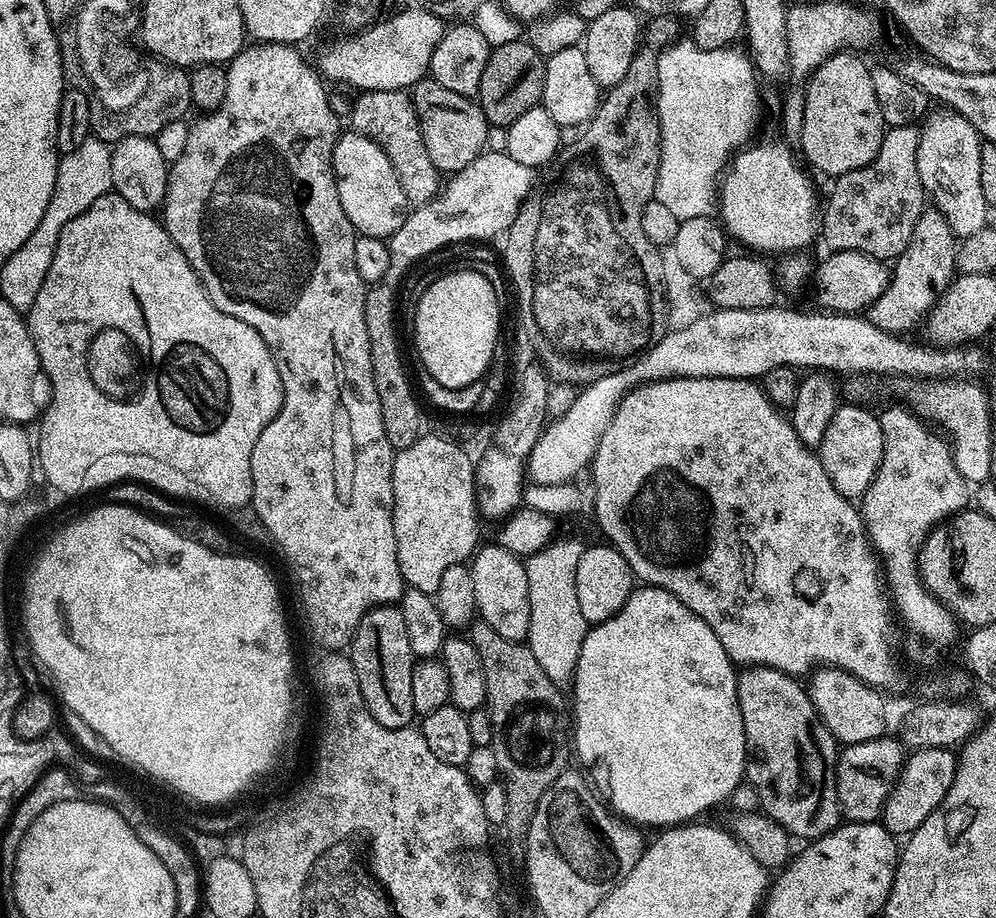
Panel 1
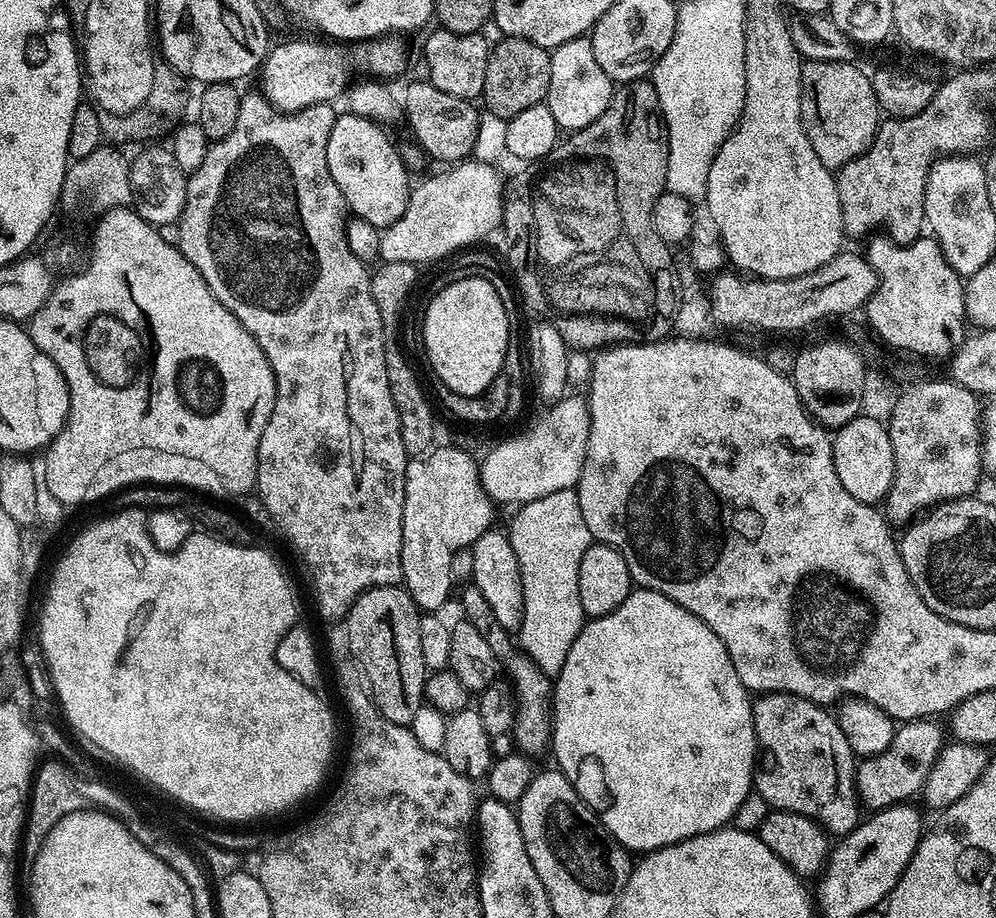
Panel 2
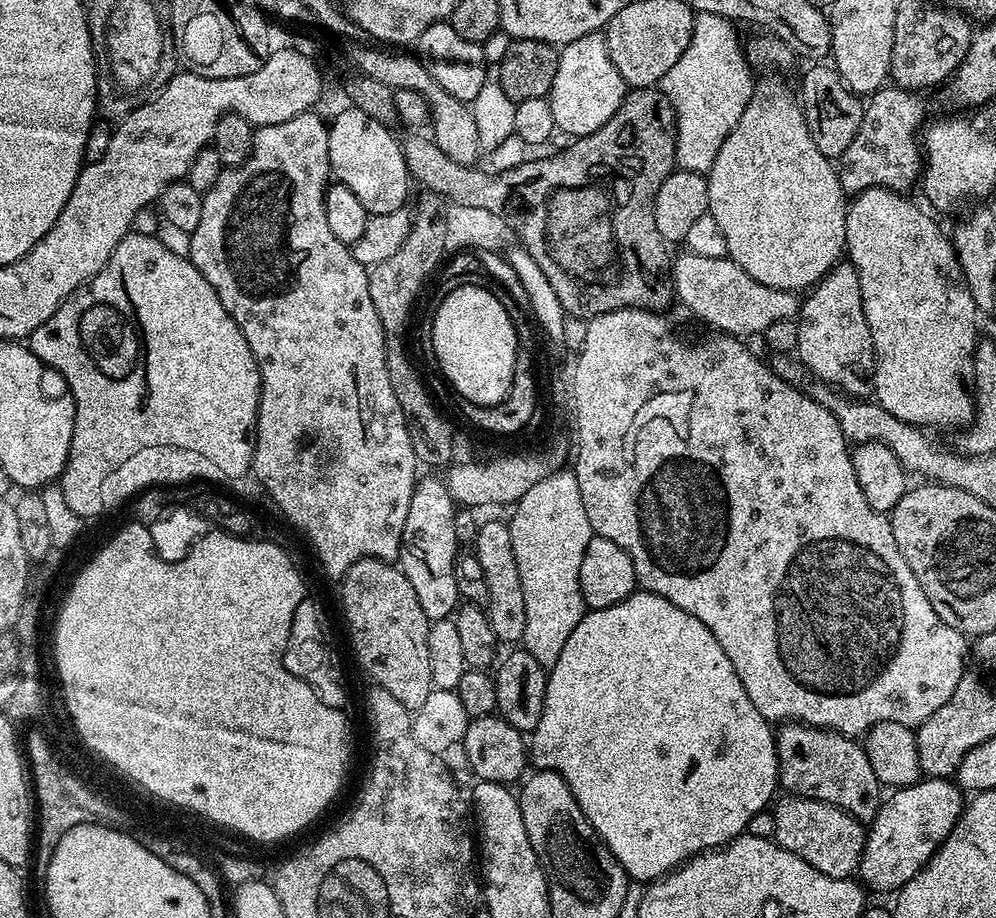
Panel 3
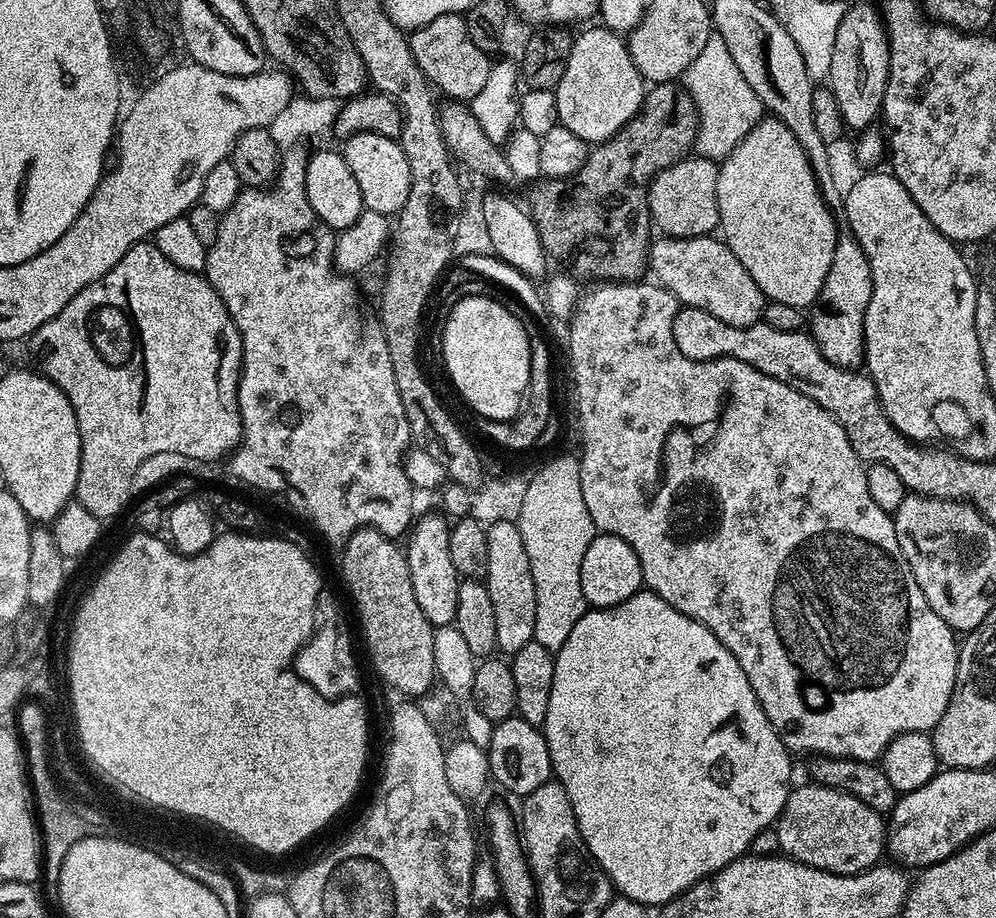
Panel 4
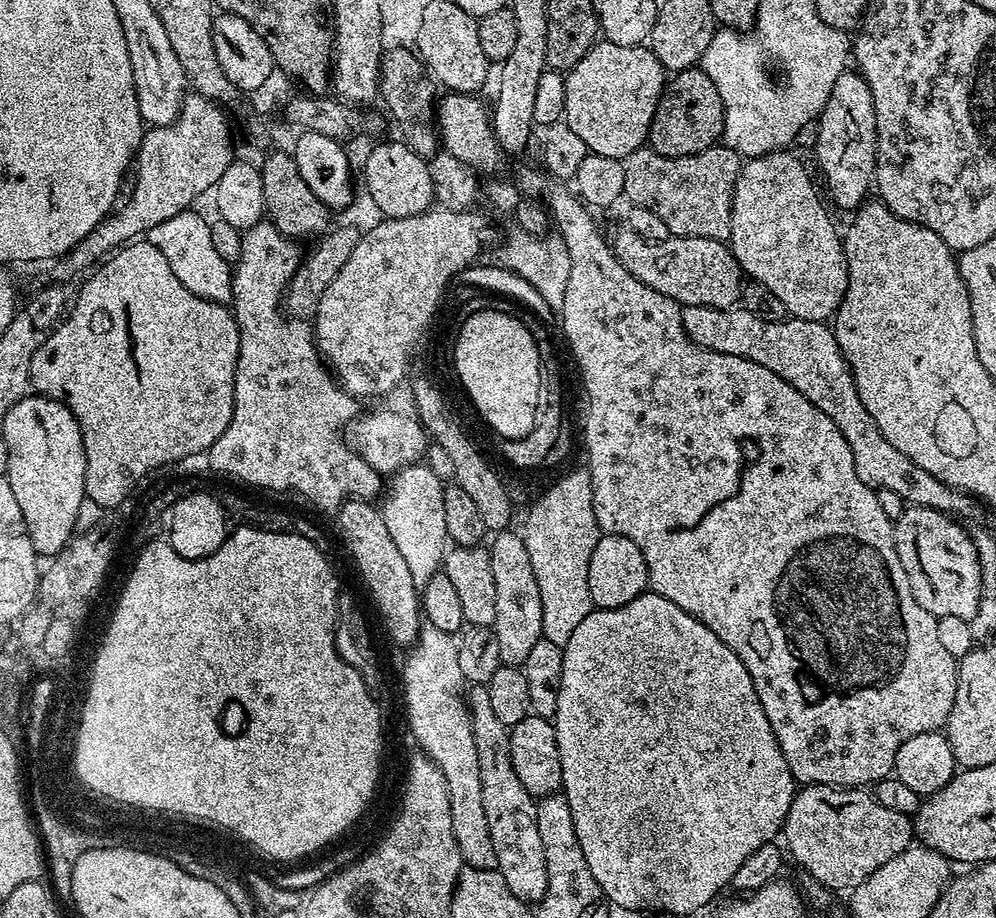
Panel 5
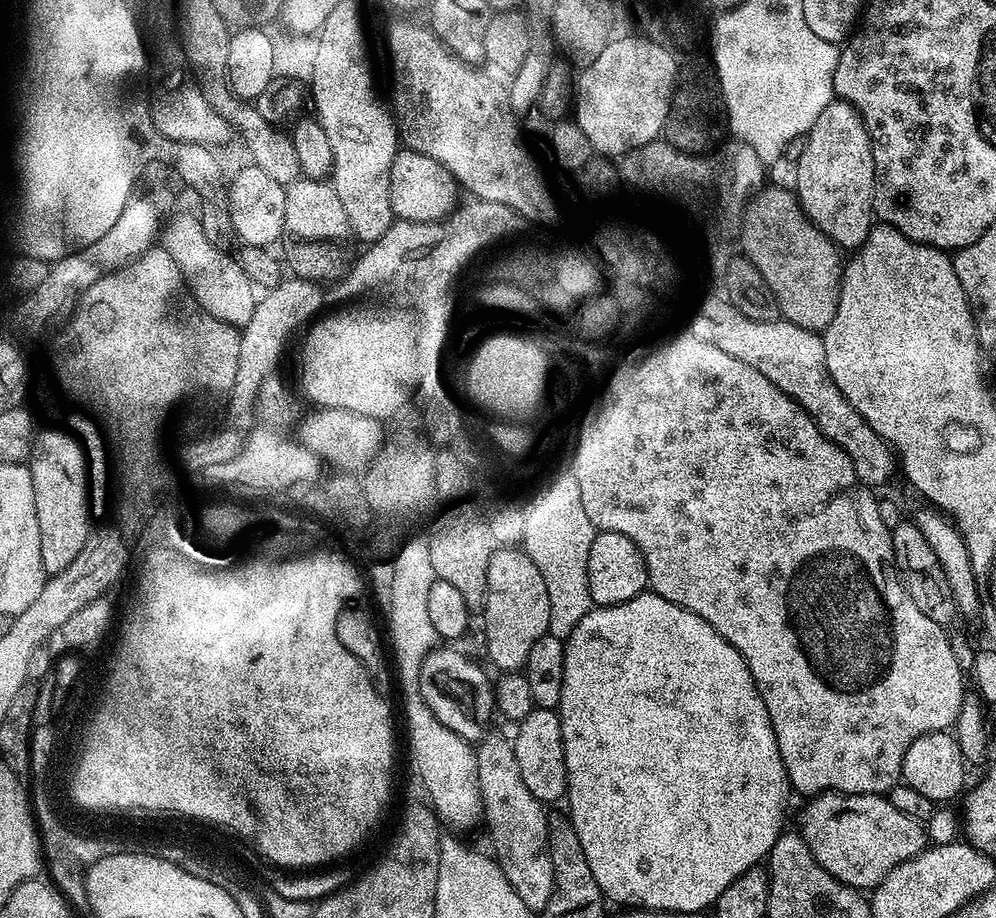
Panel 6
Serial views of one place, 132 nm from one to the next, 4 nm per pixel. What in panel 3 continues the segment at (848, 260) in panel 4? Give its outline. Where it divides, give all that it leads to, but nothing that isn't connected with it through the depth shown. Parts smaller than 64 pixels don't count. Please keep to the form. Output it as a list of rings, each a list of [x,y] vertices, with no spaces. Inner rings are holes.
[[[841,260],[824,275],[801,303],[796,356],[817,380],[852,398],[866,398],[874,388],[876,354],[861,300],[856,267]]]

